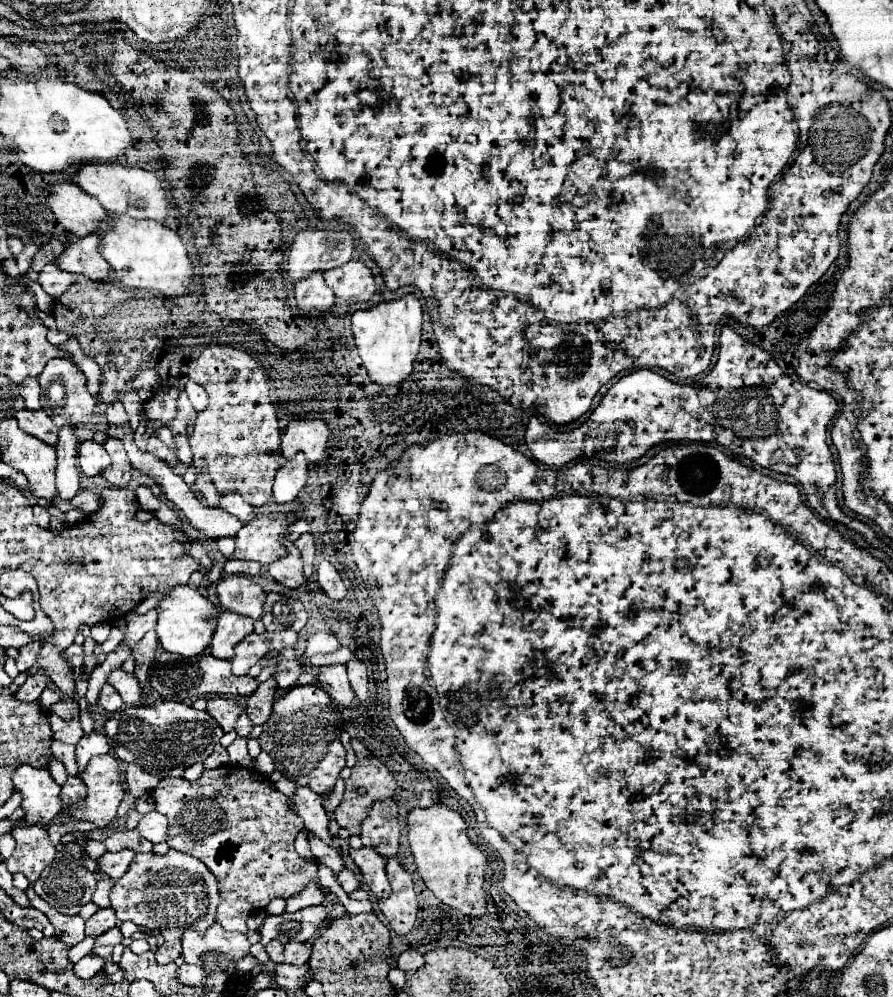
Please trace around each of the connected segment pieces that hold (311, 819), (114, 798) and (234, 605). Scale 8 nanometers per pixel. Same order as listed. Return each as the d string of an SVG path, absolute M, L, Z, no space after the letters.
M296 784L296 790L288 798L288 804L304 820L306 830L314 832L318 838L322 838L322 842L332 844L332 836L328 834L328 816L322 808L322 796L306 786Z
M110 754L106 756L96 756L88 762L86 770L80 772L80 780L86 784L88 788L88 794L84 798L84 804L74 808L72 812L72 818L74 820L88 820L92 824L96 824L96 828L106 828L108 824L114 822L116 818L116 812L118 812L118 806L124 798L124 778L120 774L120 766L118 766L118 760Z
M230 576L218 580L218 598L224 610L246 614L254 620L262 618L266 592L248 576Z

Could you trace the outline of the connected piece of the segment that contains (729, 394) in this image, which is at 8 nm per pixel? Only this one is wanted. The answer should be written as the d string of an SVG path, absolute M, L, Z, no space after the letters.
M730 326L722 330L719 341L718 362L704 378L702 388L682 386L656 372L638 370L620 378L600 400L590 420L574 432L564 434L530 418L526 444L532 458L554 468L584 456L628 464L658 444L716 442L772 472L794 476L816 514L844 524L870 544L870 526L842 514L836 500L834 458L826 444L828 424L838 412L836 400L828 392L786 376L768 352L748 344Z

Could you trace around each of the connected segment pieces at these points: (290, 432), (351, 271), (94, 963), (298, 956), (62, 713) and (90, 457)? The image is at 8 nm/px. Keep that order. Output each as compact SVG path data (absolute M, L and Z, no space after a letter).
M292 420L286 428L280 444L280 454L292 458L296 452L304 452L306 460L322 462L322 456L328 448L330 430L322 420Z
M350 260L342 268L324 272L324 280L332 288L336 298L350 304L368 302L376 292L374 276L362 260Z
M88 954L88 956L84 956L78 964L74 964L74 974L80 976L80 978L90 978L90 976L94 976L102 966L104 966L104 960L102 960L102 958Z
M288 942L284 946L284 962L302 966L302 964L308 962L310 952L312 952L312 948L310 948L308 942Z
M62 698L60 702L56 702L52 708L50 708L52 714L58 714L60 718L64 720L70 720L74 716L80 716L80 708L78 708L78 702L72 700L72 698Z
M86 440L78 448L78 466L80 472L86 476L100 474L110 464L110 456L102 448L102 444L96 444L94 440Z

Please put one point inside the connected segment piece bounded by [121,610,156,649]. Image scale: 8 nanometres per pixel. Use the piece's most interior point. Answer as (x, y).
(138, 625)

